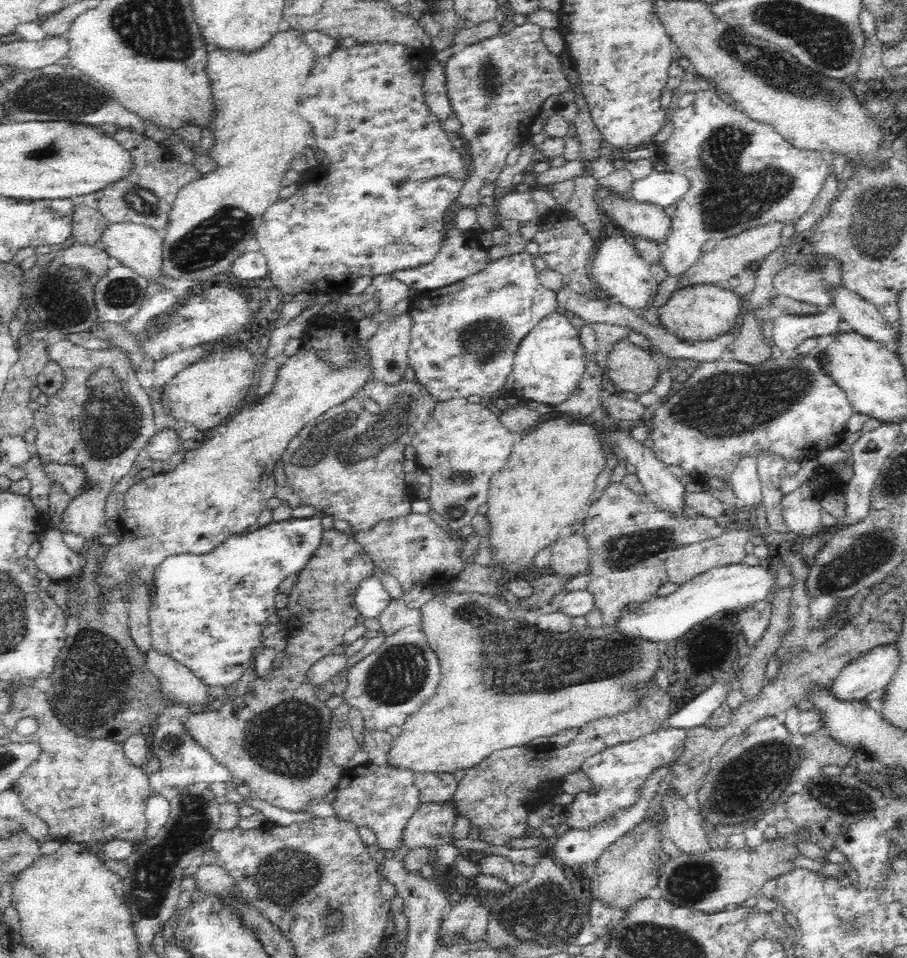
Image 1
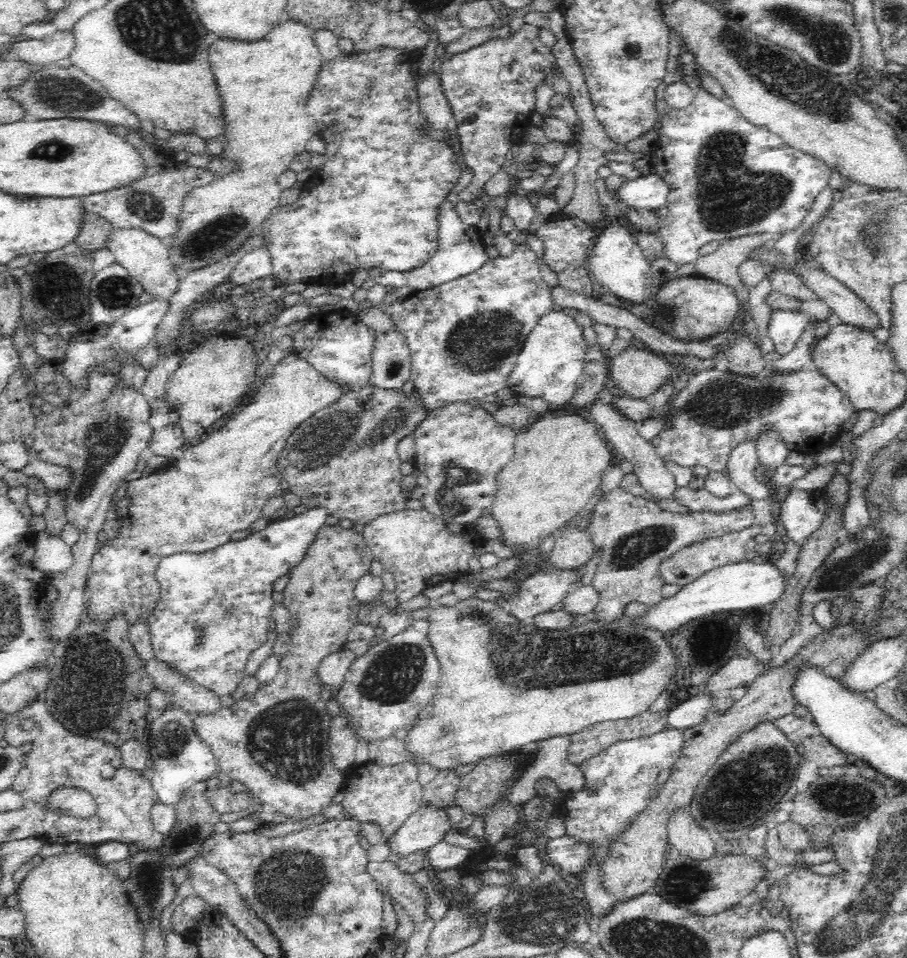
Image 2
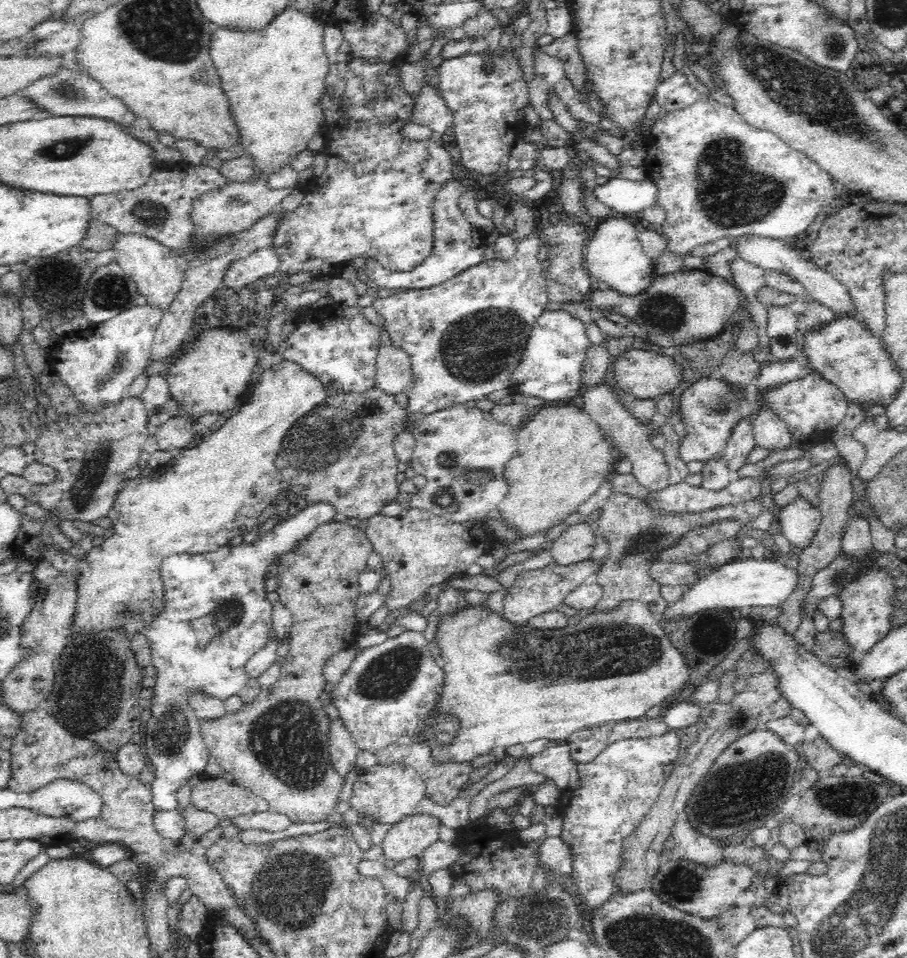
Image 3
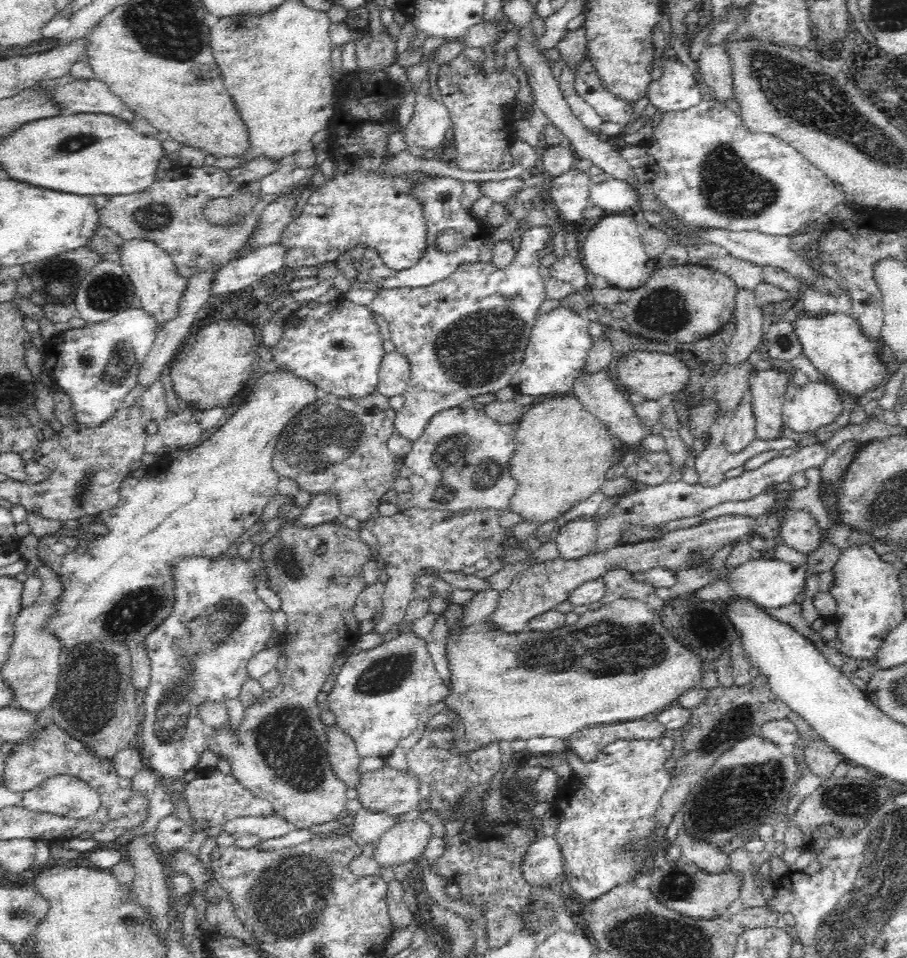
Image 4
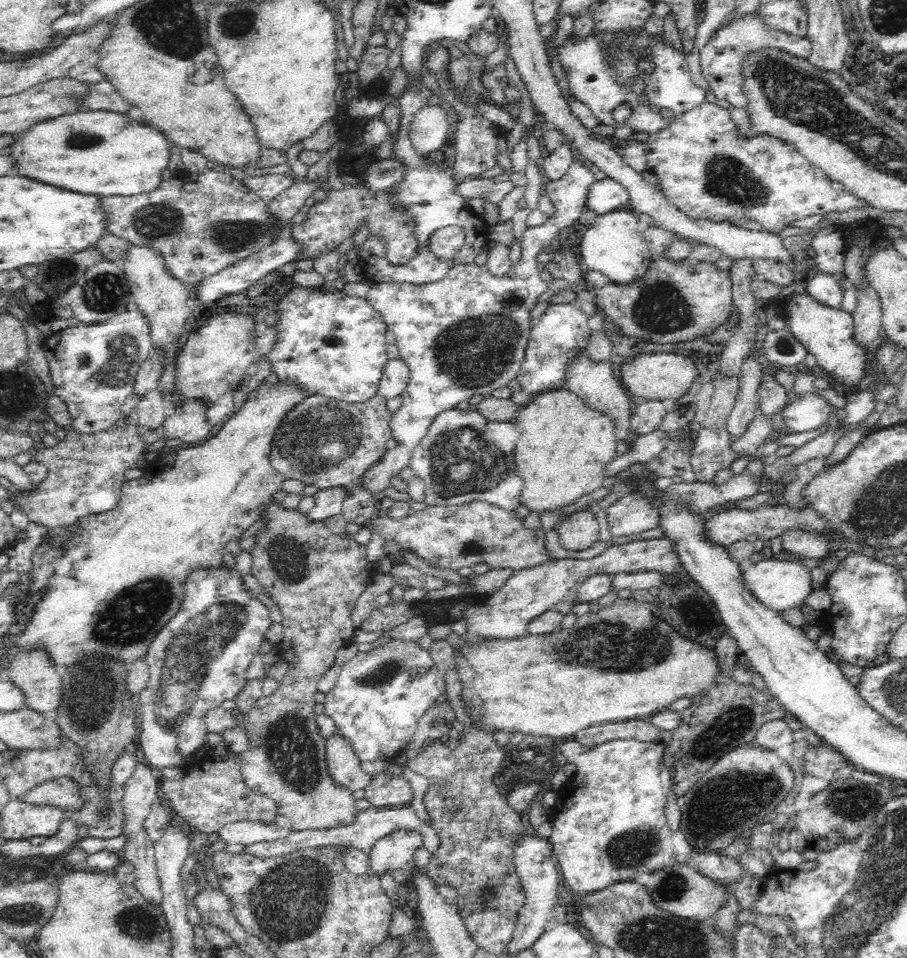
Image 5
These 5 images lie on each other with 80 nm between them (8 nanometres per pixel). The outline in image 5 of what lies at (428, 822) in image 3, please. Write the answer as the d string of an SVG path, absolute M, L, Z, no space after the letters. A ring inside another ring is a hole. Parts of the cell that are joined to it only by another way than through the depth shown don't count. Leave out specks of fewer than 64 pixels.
M397 828L389 832L376 842L368 855L372 874L383 876L408 866L423 843L423 831L419 828Z

